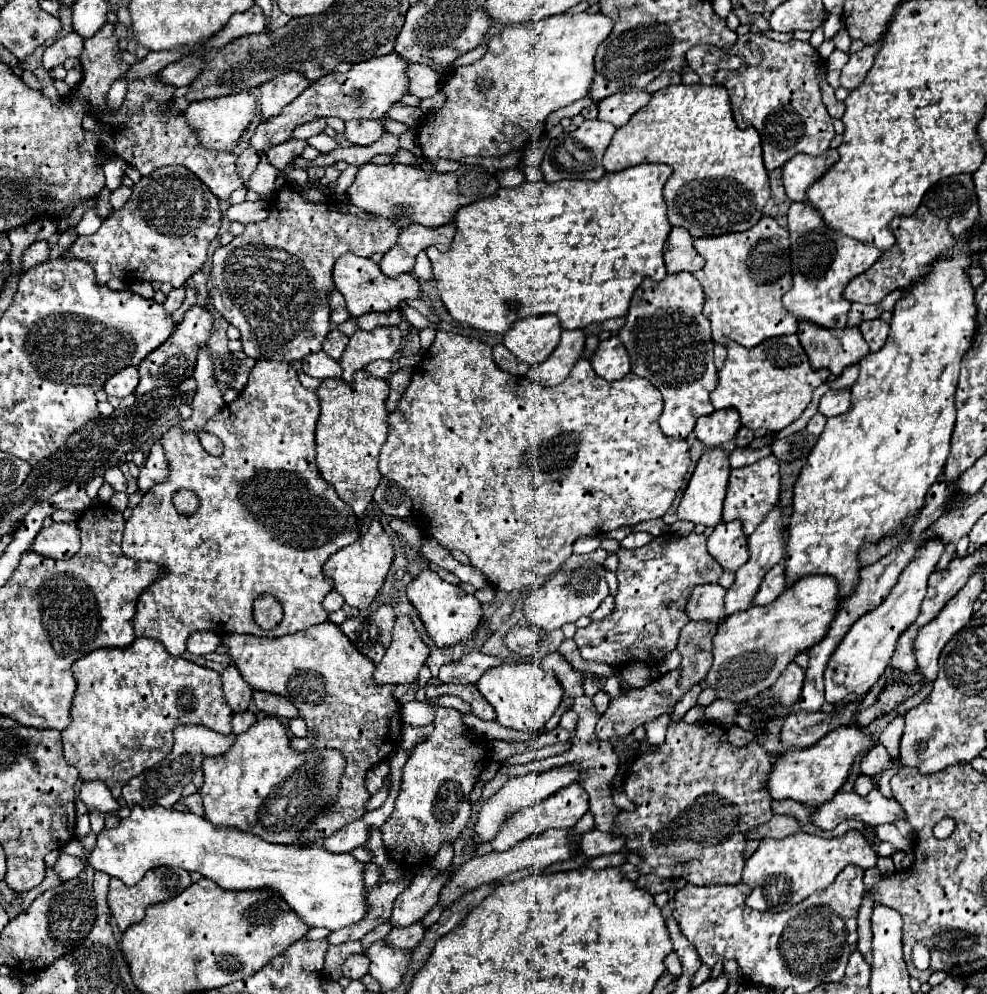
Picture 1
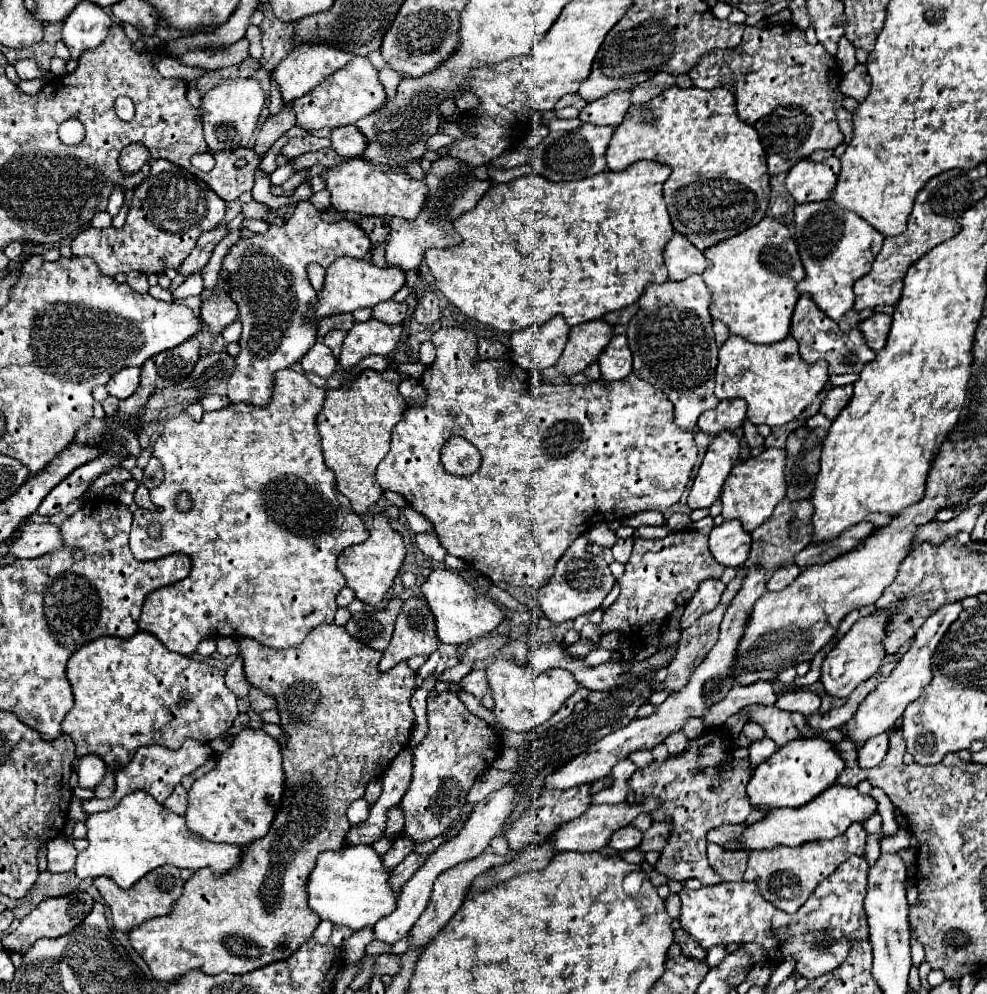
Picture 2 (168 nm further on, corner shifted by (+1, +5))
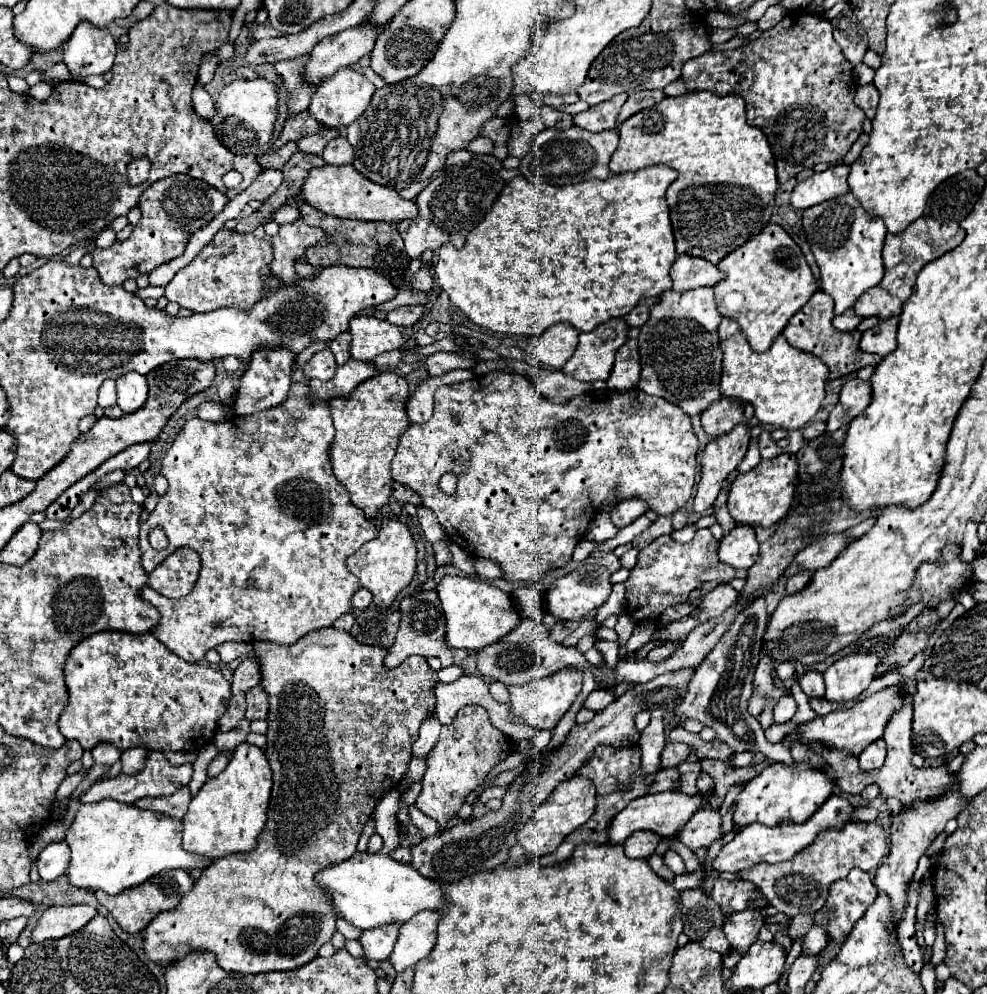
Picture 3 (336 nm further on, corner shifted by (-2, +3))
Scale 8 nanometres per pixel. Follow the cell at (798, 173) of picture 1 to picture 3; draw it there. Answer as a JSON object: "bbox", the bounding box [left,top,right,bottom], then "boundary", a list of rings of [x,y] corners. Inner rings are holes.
{"bbox":[792,165,850,209],"boundary":[[[836,165],[822,173],[814,173],[810,179],[798,183],[792,191],[792,207],[794,209],[808,209],[832,197],[840,197],[850,191],[848,187],[848,165]]]}

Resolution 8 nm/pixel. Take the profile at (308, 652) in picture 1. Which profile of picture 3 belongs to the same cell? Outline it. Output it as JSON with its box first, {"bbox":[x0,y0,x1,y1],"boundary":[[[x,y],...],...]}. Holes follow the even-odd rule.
{"bbox":[144,627,438,973],"boundary":[[[324,627],[324,629],[316,629],[316,631],[310,631],[308,635],[304,635],[302,643],[294,643],[294,645],[254,643],[254,651],[256,651],[256,657],[260,659],[260,667],[262,667],[262,683],[260,685],[270,695],[270,711],[268,711],[268,719],[266,719],[266,723],[268,723],[266,757],[270,761],[274,777],[272,777],[272,797],[270,797],[270,805],[268,805],[268,821],[266,821],[264,831],[260,833],[258,847],[254,851],[236,853],[236,855],[216,859],[214,863],[210,863],[202,871],[200,879],[194,881],[194,887],[184,895],[184,899],[180,899],[180,903],[174,909],[164,911],[152,919],[152,923],[144,931],[144,949],[146,949],[148,957],[160,965],[168,965],[168,963],[178,961],[178,959],[186,957],[188,953],[200,951],[200,949],[214,953],[216,961],[222,969],[236,971],[236,973],[292,971],[292,969],[302,967],[304,963],[310,963],[318,955],[318,949],[326,941],[332,939],[332,935],[336,931],[336,917],[338,917],[338,913],[332,905],[332,899],[328,899],[328,891],[322,891],[322,887],[316,883],[316,873],[322,871],[324,867],[342,863],[354,855],[356,843],[362,835],[362,829],[368,823],[368,819],[372,817],[376,805],[380,803],[380,799],[388,791],[392,791],[400,785],[400,781],[408,769],[408,763],[410,763],[410,747],[418,739],[418,731],[420,731],[422,721],[426,721],[430,717],[430,713],[436,705],[434,687],[438,683],[438,673],[434,673],[428,667],[424,657],[408,657],[402,665],[388,671],[384,667],[386,649],[362,645],[348,631]]]}

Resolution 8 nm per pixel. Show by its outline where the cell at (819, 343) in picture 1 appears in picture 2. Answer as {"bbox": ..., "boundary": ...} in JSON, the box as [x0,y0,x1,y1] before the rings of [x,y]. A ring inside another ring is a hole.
{"bbox":[791,295,875,373],"boundary":[[[801,295],[795,305],[795,313],[791,321],[791,337],[797,339],[803,361],[815,363],[823,359],[829,363],[829,373],[861,373],[863,365],[873,361],[875,357],[875,351],[867,347],[863,333],[859,329],[851,329],[843,333],[837,327],[837,323],[829,321],[829,317],[825,317],[825,313],[821,313],[821,309],[817,309],[817,305],[813,305],[813,301],[809,301],[809,297],[805,295]]]}

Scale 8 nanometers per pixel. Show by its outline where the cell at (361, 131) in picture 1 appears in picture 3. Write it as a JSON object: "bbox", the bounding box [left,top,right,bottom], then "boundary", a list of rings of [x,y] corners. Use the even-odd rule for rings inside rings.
{"bbox":[322,137,354,165],"boundary":[[[340,137],[340,139],[332,139],[322,153],[322,159],[328,165],[350,165],[354,159],[354,151],[352,145],[348,143],[348,139]]]}

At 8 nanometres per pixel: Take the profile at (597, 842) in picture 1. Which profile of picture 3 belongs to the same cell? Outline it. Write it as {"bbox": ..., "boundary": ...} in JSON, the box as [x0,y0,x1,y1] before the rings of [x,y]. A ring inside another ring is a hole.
{"bbox":[624,831,660,857],"boundary":[[[634,831],[626,841],[624,849],[628,857],[650,857],[660,843],[660,835],[652,835],[652,831]]]}

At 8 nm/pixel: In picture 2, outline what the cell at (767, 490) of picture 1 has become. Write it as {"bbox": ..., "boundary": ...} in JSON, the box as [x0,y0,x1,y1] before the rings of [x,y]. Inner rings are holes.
{"bbox":[721,449,787,533],"boundary":[[[765,449],[763,457],[751,457],[743,463],[737,463],[723,485],[721,515],[725,519],[739,519],[743,523],[743,529],[749,533],[757,529],[761,523],[765,523],[771,517],[775,505],[785,497],[787,485],[785,485],[783,469],[785,469],[783,449]]]}

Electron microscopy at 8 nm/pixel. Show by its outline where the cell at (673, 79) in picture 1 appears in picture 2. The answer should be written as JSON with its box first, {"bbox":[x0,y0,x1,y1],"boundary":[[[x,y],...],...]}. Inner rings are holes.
{"bbox":[631,73,675,103],"boundary":[[[659,73],[659,77],[651,77],[645,85],[637,85],[637,89],[631,91],[631,101],[633,103],[651,101],[657,93],[661,93],[661,89],[665,89],[669,85],[675,85],[675,75]]]}

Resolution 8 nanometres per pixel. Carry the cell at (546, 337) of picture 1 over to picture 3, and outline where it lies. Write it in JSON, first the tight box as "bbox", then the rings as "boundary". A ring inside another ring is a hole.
{"bbox":[534,323,578,369],"boundary":[[[558,323],[538,337],[534,355],[542,365],[550,369],[562,369],[564,363],[574,355],[576,345],[578,331],[568,323]]]}

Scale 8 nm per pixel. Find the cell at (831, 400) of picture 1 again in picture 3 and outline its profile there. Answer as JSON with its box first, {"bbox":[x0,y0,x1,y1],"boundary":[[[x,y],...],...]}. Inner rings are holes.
{"bbox":[826,379,872,433],"boundary":[[[848,379],[840,391],[840,401],[832,409],[828,421],[826,421],[826,431],[834,433],[840,427],[848,425],[856,415],[860,415],[872,401],[872,387],[870,381],[862,379]]]}

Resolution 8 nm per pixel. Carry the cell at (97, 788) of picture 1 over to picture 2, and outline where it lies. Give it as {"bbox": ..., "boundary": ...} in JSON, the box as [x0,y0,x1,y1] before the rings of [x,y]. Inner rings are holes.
{"bbox":[77,757,105,789],"boundary":[[[83,757],[79,761],[77,767],[77,775],[79,775],[79,787],[83,789],[95,789],[103,777],[105,777],[105,763],[99,757]]]}

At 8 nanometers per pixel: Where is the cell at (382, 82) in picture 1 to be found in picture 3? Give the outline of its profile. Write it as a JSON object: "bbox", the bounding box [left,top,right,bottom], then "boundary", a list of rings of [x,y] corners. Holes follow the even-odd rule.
{"bbox":[310,69,376,127],"boundary":[[[340,69],[336,71],[332,77],[324,79],[324,83],[318,85],[314,97],[312,97],[312,103],[310,103],[310,113],[314,119],[318,119],[322,125],[326,127],[348,127],[352,121],[356,121],[360,117],[360,113],[368,107],[370,99],[372,99],[372,93],[376,91],[376,87],[364,77],[360,75],[358,71],[354,69]]]}

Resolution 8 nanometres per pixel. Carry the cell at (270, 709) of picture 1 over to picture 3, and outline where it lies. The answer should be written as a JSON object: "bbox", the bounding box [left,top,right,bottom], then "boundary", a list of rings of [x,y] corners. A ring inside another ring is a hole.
{"bbox":[246,685,268,721],"boundary":[[[258,685],[246,691],[246,719],[254,721],[254,719],[266,719],[268,715],[268,695],[266,691]]]}

